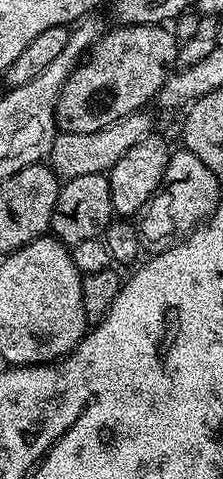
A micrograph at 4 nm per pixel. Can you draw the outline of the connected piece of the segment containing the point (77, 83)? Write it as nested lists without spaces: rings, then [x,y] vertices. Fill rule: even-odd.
[[[117,25],[115,29],[97,40],[90,56],[64,81],[56,105],[56,124],[63,133],[98,132],[122,116],[145,109],[176,66],[178,39],[171,29],[163,25]]]

